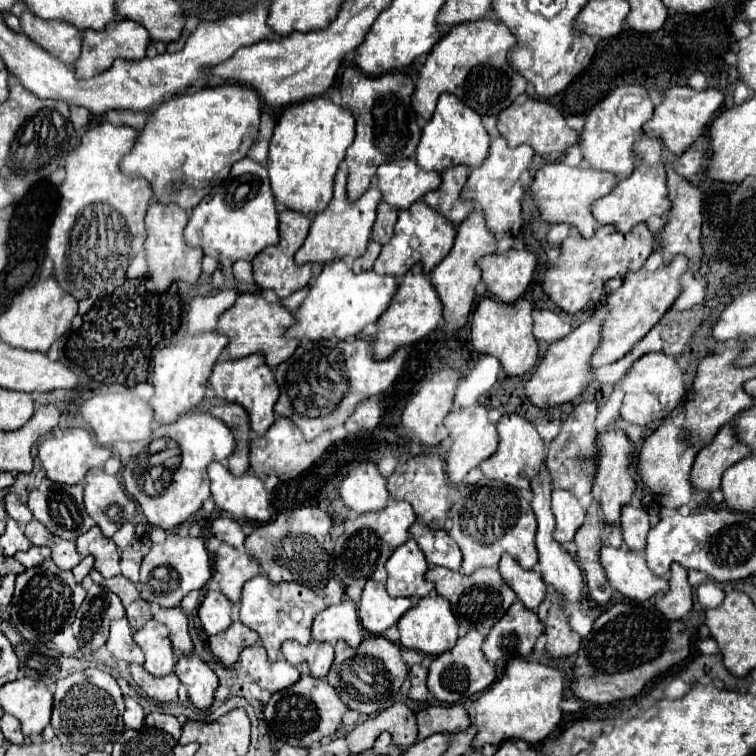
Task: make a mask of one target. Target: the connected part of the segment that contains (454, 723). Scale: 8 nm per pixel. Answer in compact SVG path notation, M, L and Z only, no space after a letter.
M438 704L428 706L416 714L418 720L418 740L424 740L436 732L456 734L470 726L470 716L466 704Z

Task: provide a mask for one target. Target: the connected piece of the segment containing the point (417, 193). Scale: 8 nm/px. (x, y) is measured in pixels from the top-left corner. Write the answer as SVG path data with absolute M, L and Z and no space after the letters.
M404 158L380 164L376 186L382 192L382 200L390 202L390 206L396 206L398 210L406 210L418 198L440 186L440 174L422 170L414 158Z

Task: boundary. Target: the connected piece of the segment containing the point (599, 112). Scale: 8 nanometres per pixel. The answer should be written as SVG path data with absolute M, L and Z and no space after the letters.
M624 84L612 90L586 116L586 124L582 130L582 154L588 166L612 172L618 178L630 176L642 162L642 158L638 158L638 154L634 152L634 146L644 136L644 124L652 118L652 114L654 104L650 100L648 88L638 84Z

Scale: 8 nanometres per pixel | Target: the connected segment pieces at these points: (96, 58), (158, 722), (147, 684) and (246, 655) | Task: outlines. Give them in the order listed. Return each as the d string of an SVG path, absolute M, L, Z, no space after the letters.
M118 20L110 30L94 32L94 30L84 30L84 44L82 44L82 54L78 62L74 64L78 78L92 78L112 66L116 58L126 58L126 60L140 60L146 56L146 48L150 44L150 34L146 28L138 22L132 20Z
M150 712L148 716L146 716L146 724L148 726L154 726L154 728L160 728L160 730L166 730L168 734L172 734L174 738L178 738L180 736L180 722L174 718L174 716L170 716L170 714L162 714L162 712Z
M130 664L130 672L132 672L134 682L150 698L160 700L160 702L170 702L176 698L176 688L178 688L176 676L152 676L140 664Z
M262 644L244 648L240 654L240 660L248 668L248 674L260 684L260 688L268 692L284 690L286 686L292 686L300 678L298 668L288 664L284 658L270 662Z

